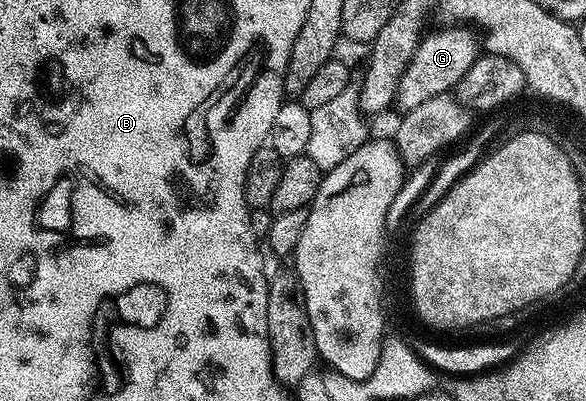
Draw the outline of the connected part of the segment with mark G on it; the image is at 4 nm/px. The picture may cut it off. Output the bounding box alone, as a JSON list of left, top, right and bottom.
[396,24,483,111]

